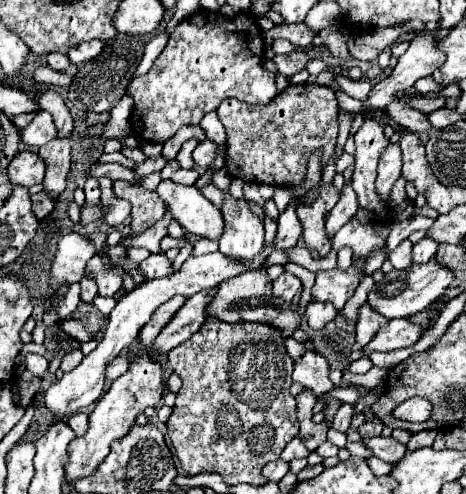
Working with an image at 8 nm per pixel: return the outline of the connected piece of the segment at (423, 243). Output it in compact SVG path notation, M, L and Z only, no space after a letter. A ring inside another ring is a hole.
M422 238L412 246L412 260L414 262L428 262L438 250L438 244L430 238Z

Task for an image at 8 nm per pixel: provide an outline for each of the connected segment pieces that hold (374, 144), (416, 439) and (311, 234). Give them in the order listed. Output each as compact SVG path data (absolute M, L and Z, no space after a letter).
M364 120L360 130L354 134L356 140L356 164L354 164L354 176L352 186L358 194L358 204L362 208L368 208L376 212L376 220L384 222L390 218L390 210L380 204L380 196L374 190L376 180L376 166L380 160L380 154L388 146L388 138L384 136L384 130L374 120Z
M424 430L424 432L414 434L407 443L407 448L409 450L416 450L420 448L420 446L432 446L432 442L434 442L434 438L436 438L436 432L438 432L438 430Z
M300 204L296 208L298 212L298 220L302 224L302 238L306 242L306 246L316 252L316 256L324 258L330 250L332 250L332 240L326 232L326 222L322 222L322 212L320 210L312 210L312 206L308 204Z

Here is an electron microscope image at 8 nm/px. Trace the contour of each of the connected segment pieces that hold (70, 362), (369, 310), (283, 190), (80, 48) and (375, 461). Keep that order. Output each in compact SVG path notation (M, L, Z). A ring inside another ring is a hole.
M72 350L68 352L64 358L62 358L62 364L60 364L60 370L62 372L70 372L72 368L76 368L80 364L80 360L84 358L84 354L80 350Z
M362 304L358 310L358 320L356 320L356 344L352 346L352 354L348 358L347 365L352 360L360 358L360 350L362 346L366 346L370 342L370 338L378 332L378 328L382 328L388 320L384 320L384 316L380 316L380 312L376 312L370 304Z
M277 187L273 201L275 202L279 212L282 213L286 209L287 205L292 201L291 190L287 187Z
M88 40L88 42L80 42L78 46L70 48L68 58L72 60L72 64L84 64L84 62L96 58L102 50L104 50L102 40Z
M372 456L372 458L366 458L366 462L368 462L368 466L372 468L372 472L376 472L378 476L382 476L382 474L388 474L388 472L392 470L392 466L390 466L390 464L382 462L382 460L380 460L380 458L376 458L376 456Z

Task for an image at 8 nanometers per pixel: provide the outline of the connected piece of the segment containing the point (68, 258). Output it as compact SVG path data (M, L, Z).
M70 232L60 238L58 252L52 260L52 280L50 290L46 292L46 300L54 294L54 286L60 282L80 282L86 270L88 260L96 254L94 244L88 236L80 232Z

